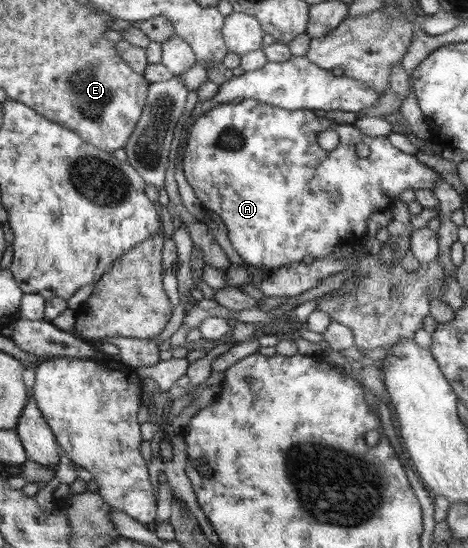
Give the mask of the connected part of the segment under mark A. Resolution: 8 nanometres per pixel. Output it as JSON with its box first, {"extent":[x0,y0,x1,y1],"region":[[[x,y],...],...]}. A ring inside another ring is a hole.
{"extent":[183,100,441,271],"region":[[[243,100],[242,102],[230,102],[212,107],[209,111],[202,113],[197,117],[190,127],[190,133],[187,136],[186,151],[183,156],[183,171],[192,186],[194,194],[200,200],[200,204],[206,212],[214,212],[218,214],[228,229],[228,237],[236,253],[242,258],[242,261],[256,268],[266,269],[267,271],[275,271],[278,268],[290,264],[298,264],[303,261],[304,257],[312,256],[316,258],[324,258],[330,256],[334,251],[334,247],[339,243],[347,243],[352,246],[360,243],[366,237],[367,222],[374,212],[380,212],[390,208],[393,199],[398,193],[411,189],[436,189],[438,181],[441,177],[433,168],[428,167],[420,162],[416,156],[402,153],[400,149],[396,149],[387,136],[370,137],[358,127],[352,124],[338,124],[330,121],[326,117],[318,117],[312,110],[286,110],[279,106],[268,105],[266,103],[255,100]],[[332,129],[338,133],[340,144],[333,151],[325,151],[318,145],[317,138],[320,131]],[[364,143],[370,149],[370,156],[367,158],[358,157],[356,154],[356,145]]]}

